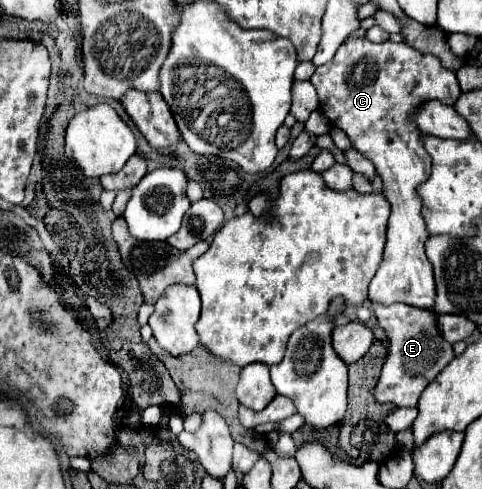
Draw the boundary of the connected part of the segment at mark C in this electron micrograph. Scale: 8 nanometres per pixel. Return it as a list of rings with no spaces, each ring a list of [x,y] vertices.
[[[353,38],[353,40],[347,40],[341,44],[341,48],[337,50],[337,54],[331,62],[327,62],[325,66],[319,66],[315,70],[315,74],[311,76],[311,82],[317,88],[317,94],[321,100],[321,110],[329,118],[331,126],[341,128],[349,136],[353,146],[375,164],[379,176],[383,178],[385,196],[391,204],[385,258],[381,262],[381,268],[377,270],[377,274],[373,276],[371,284],[369,284],[369,302],[383,304],[383,306],[403,302],[409,306],[433,310],[435,282],[433,282],[431,262],[427,260],[427,254],[425,254],[425,240],[429,238],[429,234],[427,234],[425,222],[421,218],[421,200],[415,194],[415,188],[421,182],[425,182],[425,178],[429,178],[431,158],[419,140],[421,132],[413,126],[413,122],[409,122],[409,114],[427,100],[439,100],[443,104],[453,106],[461,94],[455,72],[451,72],[449,68],[443,68],[439,58],[425,56],[403,42],[397,44],[397,42],[387,40],[381,44],[373,44],[367,38]]]

